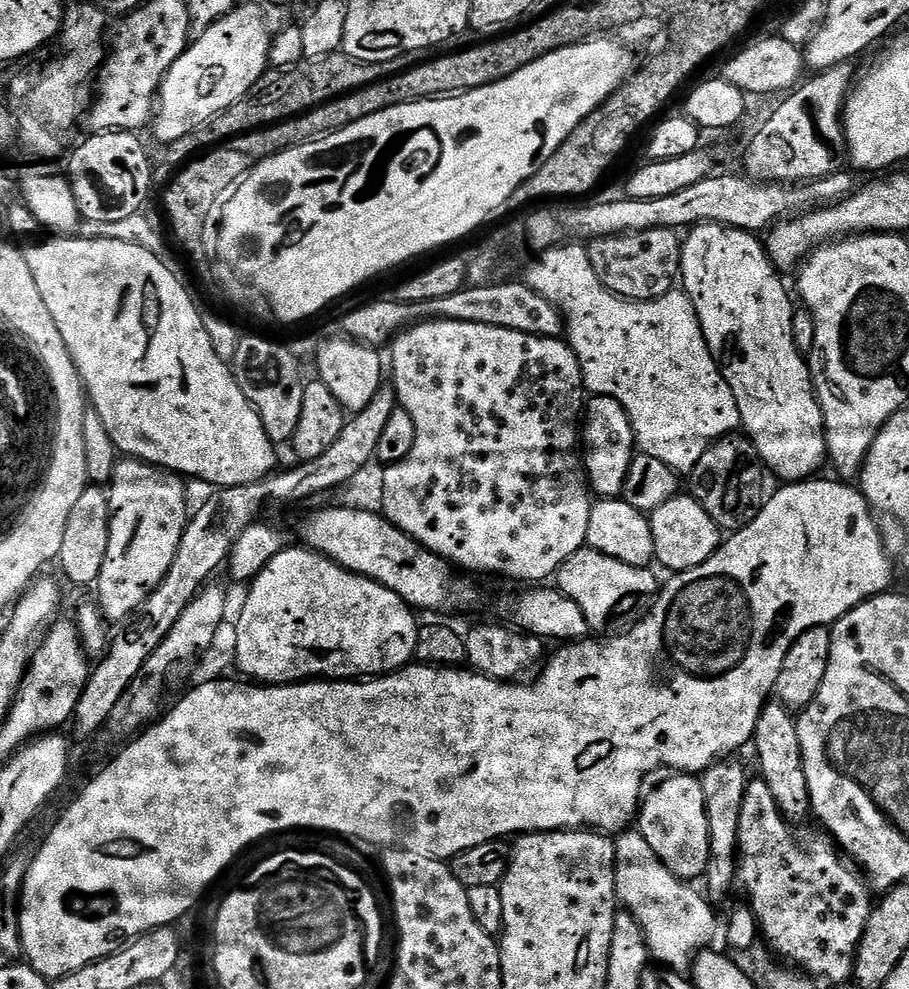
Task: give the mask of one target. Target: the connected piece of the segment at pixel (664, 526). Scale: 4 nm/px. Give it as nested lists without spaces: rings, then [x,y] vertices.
[[[677,494],[670,502],[651,512],[650,519],[656,551],[655,563],[669,568],[669,573],[685,572],[694,566],[702,566],[702,562],[706,562],[706,558],[710,558],[722,543],[721,528],[691,494]]]

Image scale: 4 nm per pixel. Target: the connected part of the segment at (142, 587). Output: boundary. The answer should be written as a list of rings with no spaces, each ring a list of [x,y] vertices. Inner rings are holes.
[[[135,458],[117,459],[116,468],[112,471],[110,487],[107,489],[108,505],[110,506],[110,542],[106,542],[106,559],[102,562],[102,574],[98,574],[94,585],[94,591],[100,595],[100,600],[98,599],[99,607],[109,621],[127,621],[128,616],[134,614],[134,610],[138,610],[138,606],[142,606],[142,602],[146,602],[146,598],[158,587],[162,582],[162,578],[166,578],[166,570],[170,570],[170,562],[174,562],[174,554],[178,554],[178,542],[182,542],[184,528],[190,519],[190,507],[188,508],[188,500],[184,497],[183,483],[185,484],[185,481],[179,475],[173,474],[163,468],[158,468],[154,464],[145,464],[143,460]]]

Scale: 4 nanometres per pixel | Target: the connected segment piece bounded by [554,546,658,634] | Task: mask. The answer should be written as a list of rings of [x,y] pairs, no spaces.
[[[585,546],[570,554],[570,558],[566,558],[554,580],[560,591],[566,594],[566,598],[574,598],[574,602],[578,602],[582,614],[586,614],[589,629],[593,633],[604,634],[609,631],[608,623],[615,618],[616,611],[623,604],[632,604],[636,614],[645,611],[650,598],[655,597],[658,592],[656,576],[652,571],[651,567],[626,566],[626,562],[618,562],[618,558],[610,558]]]

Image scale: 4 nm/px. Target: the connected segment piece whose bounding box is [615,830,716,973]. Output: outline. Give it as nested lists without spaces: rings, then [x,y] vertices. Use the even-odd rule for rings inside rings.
[[[625,830],[615,837],[616,898],[642,926],[649,957],[657,965],[683,973],[691,969],[698,953],[705,951],[716,936],[713,905],[695,892],[687,880],[679,880],[650,850],[650,842],[638,830]]]

